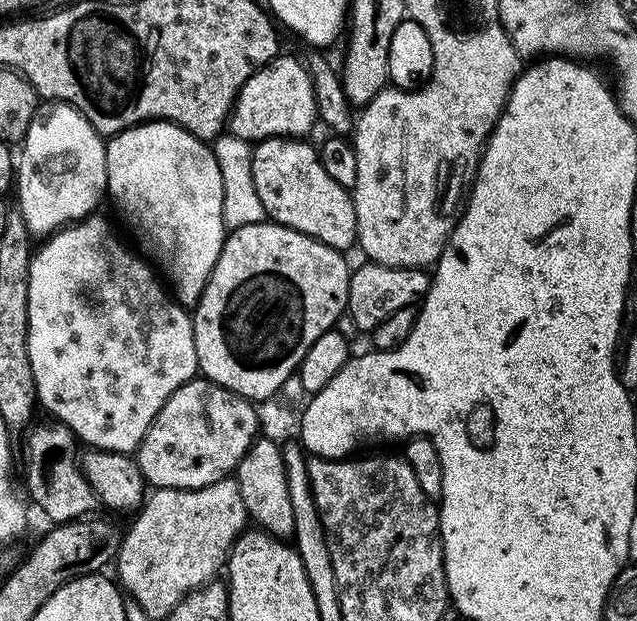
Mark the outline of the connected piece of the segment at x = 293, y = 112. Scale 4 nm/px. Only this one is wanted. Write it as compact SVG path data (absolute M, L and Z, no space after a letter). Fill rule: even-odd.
M280 53L272 63L266 63L245 85L241 85L239 95L231 110L230 134L241 137L254 145L265 139L276 137L307 137L317 127L317 97L313 91L313 81L302 58Z

